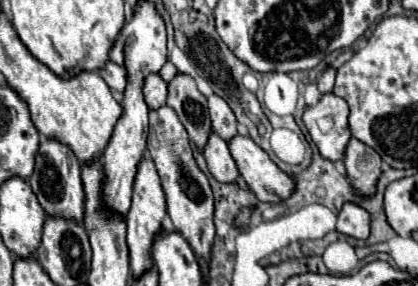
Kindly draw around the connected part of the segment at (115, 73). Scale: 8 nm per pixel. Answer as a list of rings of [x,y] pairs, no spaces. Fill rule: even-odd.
[[[106,62],[106,66],[102,68],[102,78],[104,82],[110,86],[110,90],[120,98],[124,94],[124,88],[126,88],[126,82],[128,82],[128,76],[126,76],[126,70],[114,62]]]

